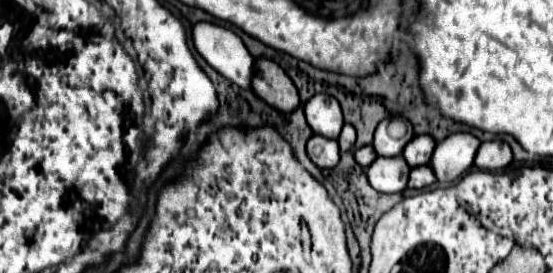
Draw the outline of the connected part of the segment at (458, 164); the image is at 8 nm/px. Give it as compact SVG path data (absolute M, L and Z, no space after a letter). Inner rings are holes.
M456 132L444 138L436 146L434 156L430 160L436 178L440 182L454 182L456 178L460 178L462 172L466 172L472 166L478 146L480 140L466 132Z

